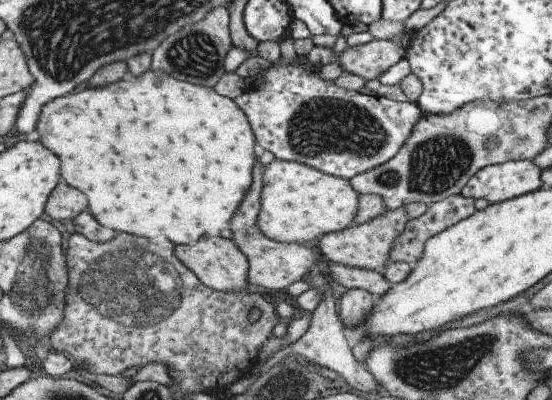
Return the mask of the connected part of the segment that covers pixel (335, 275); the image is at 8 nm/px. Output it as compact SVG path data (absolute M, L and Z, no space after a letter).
M327 263L329 269L329 277L331 282L345 287L345 289L364 289L370 294L376 295L377 300L382 296L387 289L390 288L390 283L377 271L351 268L337 263Z

